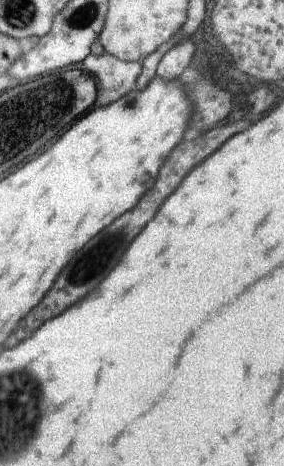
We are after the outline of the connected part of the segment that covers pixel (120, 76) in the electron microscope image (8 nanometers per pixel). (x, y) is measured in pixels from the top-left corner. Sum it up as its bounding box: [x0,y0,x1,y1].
[80,53,142,105]

